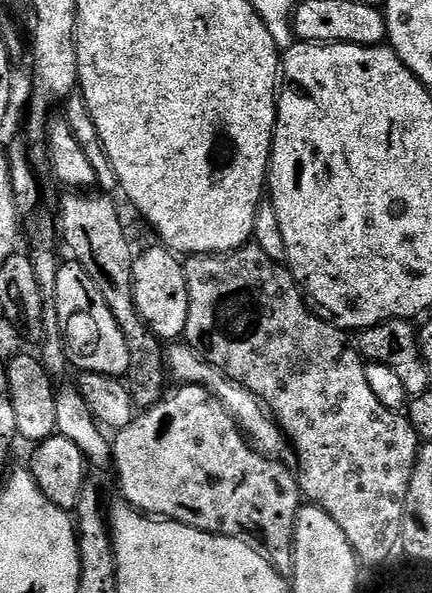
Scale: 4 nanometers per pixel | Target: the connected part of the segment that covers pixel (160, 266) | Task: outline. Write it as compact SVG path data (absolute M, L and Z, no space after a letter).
M154 244L151 250L134 260L134 299L146 327L163 340L178 340L185 335L188 324L188 284L183 263L167 247Z

